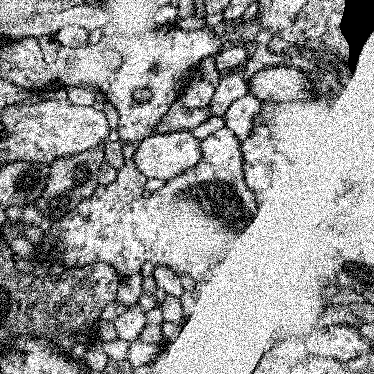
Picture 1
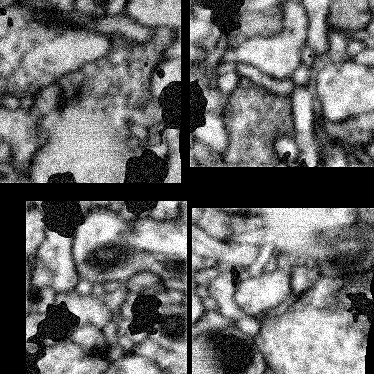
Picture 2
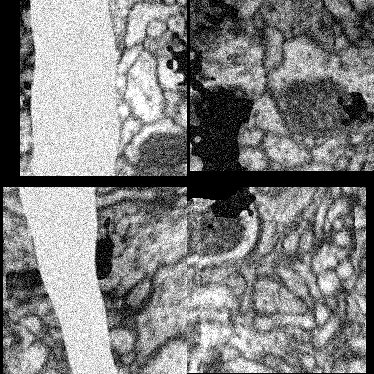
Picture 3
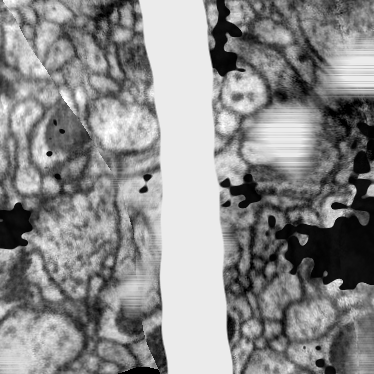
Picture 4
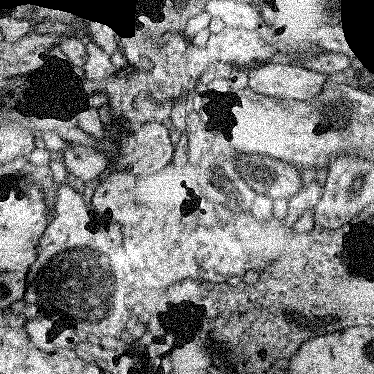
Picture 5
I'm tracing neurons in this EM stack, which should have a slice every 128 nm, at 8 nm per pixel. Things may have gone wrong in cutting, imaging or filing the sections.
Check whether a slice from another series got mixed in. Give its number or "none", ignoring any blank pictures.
none

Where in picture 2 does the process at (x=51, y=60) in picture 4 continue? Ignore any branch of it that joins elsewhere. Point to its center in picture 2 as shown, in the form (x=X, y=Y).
(x=198, y=242)

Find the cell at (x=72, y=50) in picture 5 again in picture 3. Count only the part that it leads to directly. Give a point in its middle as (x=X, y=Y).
(x=291, y=246)

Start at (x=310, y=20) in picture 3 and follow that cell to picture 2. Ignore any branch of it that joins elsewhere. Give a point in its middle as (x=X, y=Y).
(x=252, y=118)

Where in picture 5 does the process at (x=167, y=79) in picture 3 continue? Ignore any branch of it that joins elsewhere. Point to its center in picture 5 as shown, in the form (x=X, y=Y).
(x=280, y=81)

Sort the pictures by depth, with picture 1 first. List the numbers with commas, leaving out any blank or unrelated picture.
1, 5, 3, 2, 4

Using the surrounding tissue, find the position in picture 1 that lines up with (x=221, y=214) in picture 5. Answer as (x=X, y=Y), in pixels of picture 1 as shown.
(x=74, y=214)

